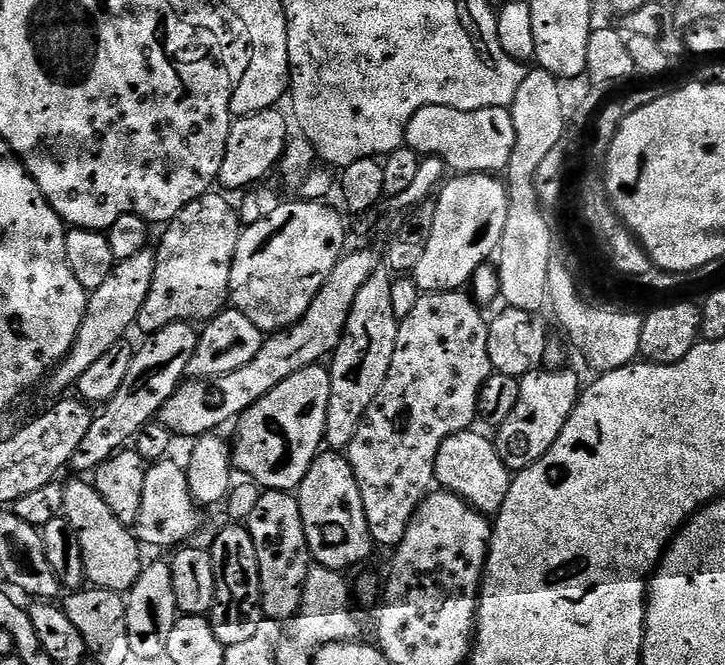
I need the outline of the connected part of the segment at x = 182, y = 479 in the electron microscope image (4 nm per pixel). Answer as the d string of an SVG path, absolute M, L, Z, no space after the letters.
M172 458L157 460L148 468L146 490L142 498L140 517L134 531L141 545L153 544L156 548L172 548L183 545L200 528L200 512L192 492L188 488L188 473L172 461Z

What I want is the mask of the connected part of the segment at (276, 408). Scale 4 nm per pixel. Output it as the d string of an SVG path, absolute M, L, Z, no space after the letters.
M323 363L290 374L270 394L254 402L238 418L236 441L230 444L237 473L245 472L251 483L273 492L299 489L325 443L326 410L330 410L331 371Z

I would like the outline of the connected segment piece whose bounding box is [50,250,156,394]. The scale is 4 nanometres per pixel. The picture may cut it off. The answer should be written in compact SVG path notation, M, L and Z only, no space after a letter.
M146 250L142 254L134 254L134 258L119 261L106 282L98 286L88 298L88 309L82 318L82 326L78 330L78 338L74 338L74 346L68 352L68 357L56 365L51 373L52 388L56 394L64 394L68 387L79 385L82 374L106 354L114 345L121 343L128 332L128 327L136 324L138 314L142 310L142 302L146 302L146 294L150 294L150 282L154 282L156 269L156 253Z

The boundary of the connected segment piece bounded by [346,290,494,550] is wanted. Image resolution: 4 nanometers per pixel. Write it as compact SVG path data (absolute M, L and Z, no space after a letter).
M467 291L429 292L421 295L418 306L414 306L414 310L410 315L404 320L399 321L396 329L394 358L390 358L390 374L386 374L386 382L382 382L382 390L378 390L378 398L374 398L374 402L370 402L370 410L366 410L362 422L358 426L358 434L354 434L354 438L346 450L348 461L354 470L354 478L358 482L358 490L362 494L362 506L366 514L368 529L370 530L373 541L379 547L381 544L382 547L392 550L395 549L397 544L401 544L404 541L404 535L410 526L412 515L415 514L417 506L422 503L424 497L428 495L430 489L433 487L436 479L434 462L438 458L438 450L442 446L442 442L446 442L446 438L450 438L454 434L469 431L475 425L472 423L478 420L480 391L484 383L494 374L490 350L488 349L489 321L486 319L486 316L484 320L484 316L480 311L482 311L481 305Z

